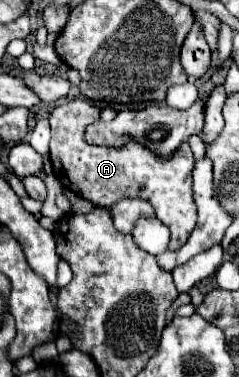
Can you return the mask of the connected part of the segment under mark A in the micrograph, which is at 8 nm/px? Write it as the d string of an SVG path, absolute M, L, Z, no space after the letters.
M85 98L59 104L49 114L51 162L55 176L61 184L65 184L65 188L95 202L97 206L111 206L123 198L143 198L151 202L157 218L163 220L163 224L167 224L171 230L169 250L179 250L191 236L197 220L197 206L193 202L191 190L191 170L195 160L189 144L185 142L179 146L179 150L169 160L155 158L151 150L137 142L129 142L125 148L89 146L83 140L83 132L85 126L95 120L99 120L99 108Z

